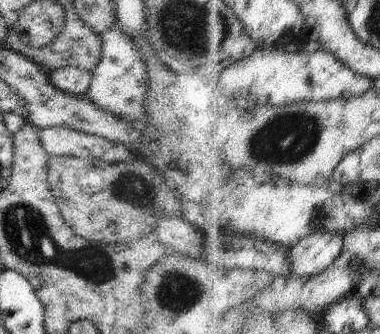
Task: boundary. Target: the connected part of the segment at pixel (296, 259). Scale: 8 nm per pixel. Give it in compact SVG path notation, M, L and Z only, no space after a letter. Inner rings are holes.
M319 232L301 240L290 250L293 274L306 279L323 274L340 258L345 249L345 238L343 232Z

